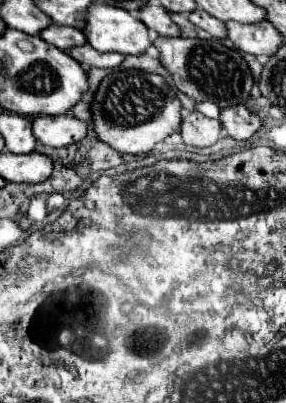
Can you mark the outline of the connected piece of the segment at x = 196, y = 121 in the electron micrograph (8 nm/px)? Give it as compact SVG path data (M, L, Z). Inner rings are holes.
M198 111L188 113L182 119L182 141L194 147L210 147L222 135L222 123L218 119L210 119Z

